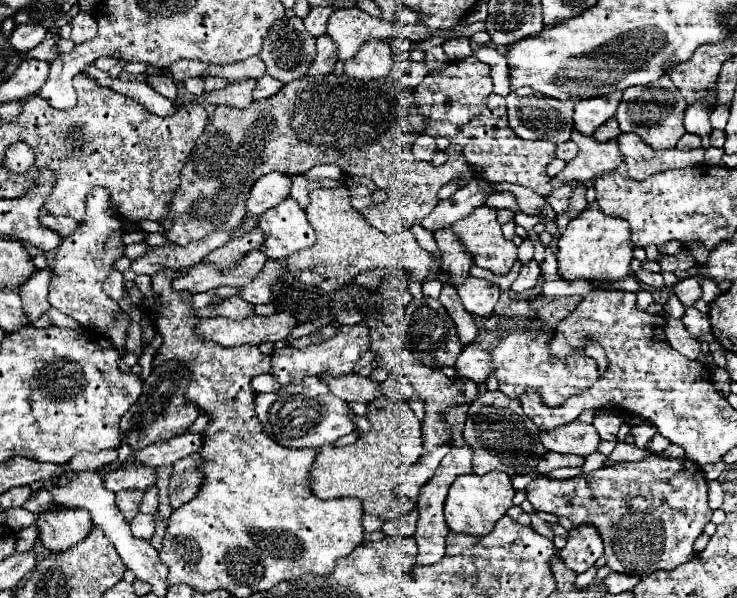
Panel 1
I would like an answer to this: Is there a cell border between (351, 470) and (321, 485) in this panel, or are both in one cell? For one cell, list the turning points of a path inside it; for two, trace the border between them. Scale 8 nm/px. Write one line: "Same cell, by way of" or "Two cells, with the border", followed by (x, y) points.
Same cell, by way of (348, 476)

